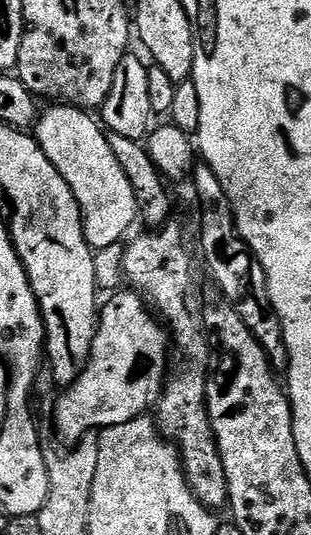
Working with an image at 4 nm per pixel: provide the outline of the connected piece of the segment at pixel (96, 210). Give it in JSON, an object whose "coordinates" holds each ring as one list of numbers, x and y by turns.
{"coordinates":[[70,105,50,106,39,115,34,137,48,160,68,182,81,208,86,244,100,252,123,238,134,220,137,221,138,207,131,182,107,142,107,133,91,116,85,109]]}

